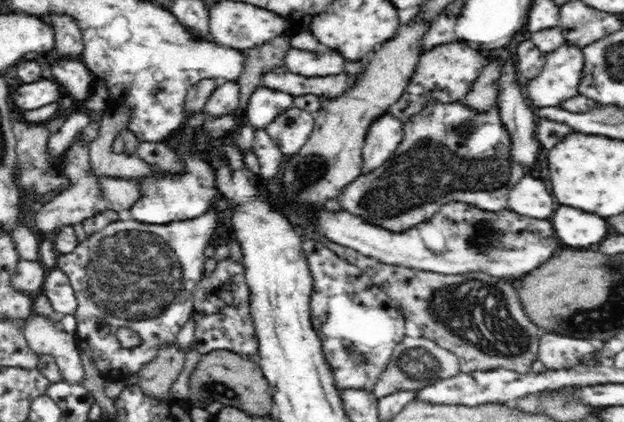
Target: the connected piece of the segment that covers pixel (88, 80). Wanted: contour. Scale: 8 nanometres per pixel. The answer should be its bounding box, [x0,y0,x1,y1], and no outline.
[46,58,95,101]

